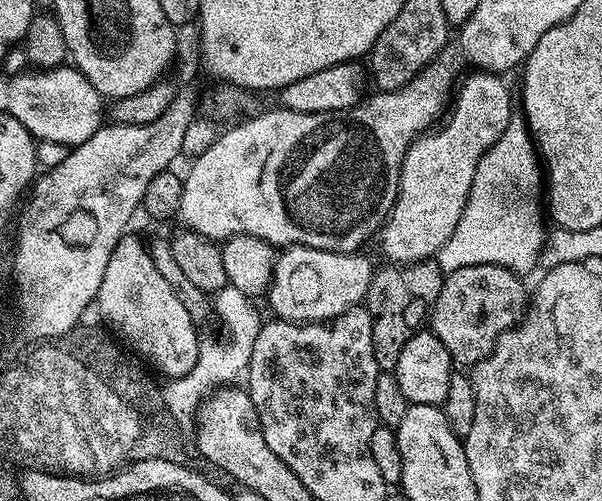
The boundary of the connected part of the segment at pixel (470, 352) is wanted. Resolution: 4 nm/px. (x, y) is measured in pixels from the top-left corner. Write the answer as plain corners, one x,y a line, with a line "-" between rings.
496,264
470,265
445,274
442,293
430,312
430,329
446,345
453,364
471,369
492,353
498,337
520,322
530,303
524,279

